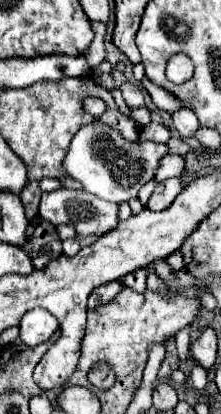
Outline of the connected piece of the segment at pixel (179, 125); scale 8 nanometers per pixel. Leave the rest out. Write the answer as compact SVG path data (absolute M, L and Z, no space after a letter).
M189 108L175 110L171 114L171 118L173 118L173 126L181 134L181 138L191 138L197 132L197 128L199 128L199 120L197 120L197 116Z

